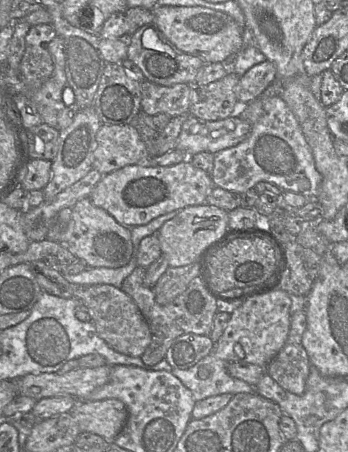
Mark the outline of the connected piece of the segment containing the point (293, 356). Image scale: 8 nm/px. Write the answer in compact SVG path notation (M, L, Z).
M286 344L266 366L268 373L285 391L305 392L311 363L302 344Z

